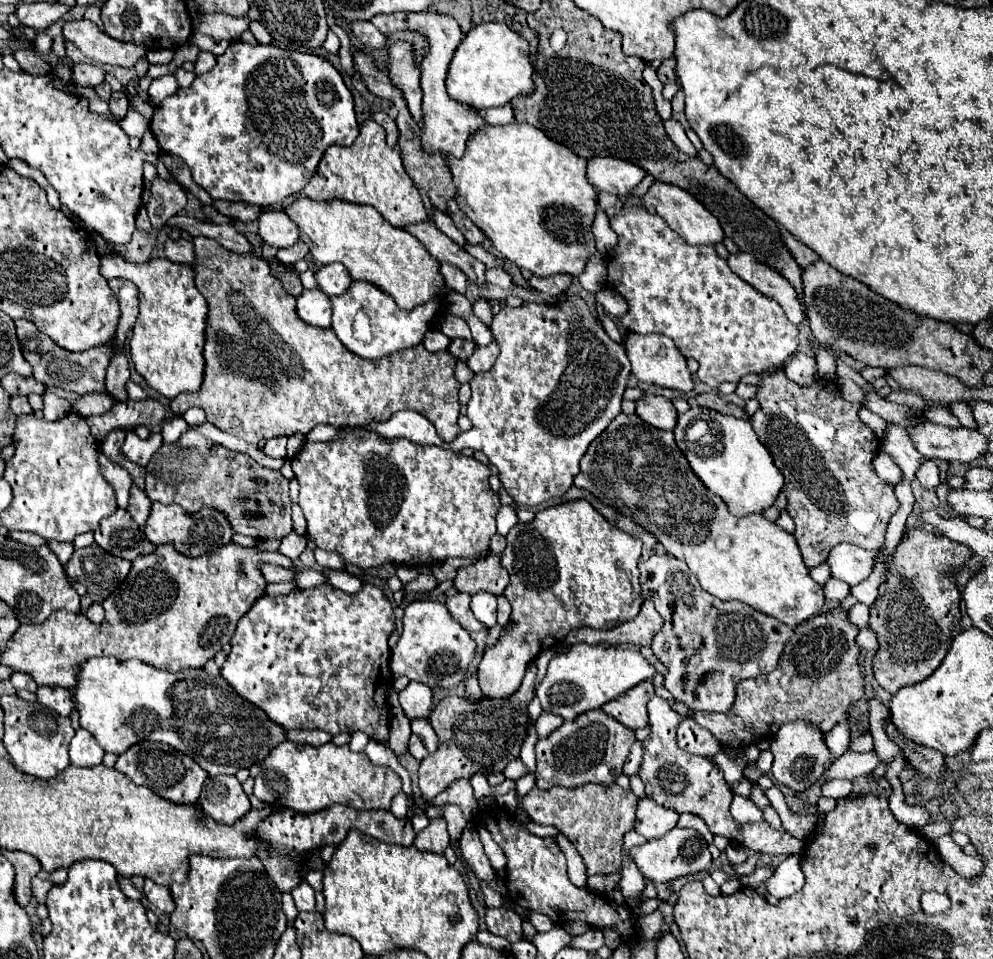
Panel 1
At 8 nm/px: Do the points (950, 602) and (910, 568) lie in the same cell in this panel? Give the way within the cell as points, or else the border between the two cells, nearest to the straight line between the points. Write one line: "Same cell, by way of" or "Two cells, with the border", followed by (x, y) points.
Same cell, by way of (942, 601), (931, 576)

